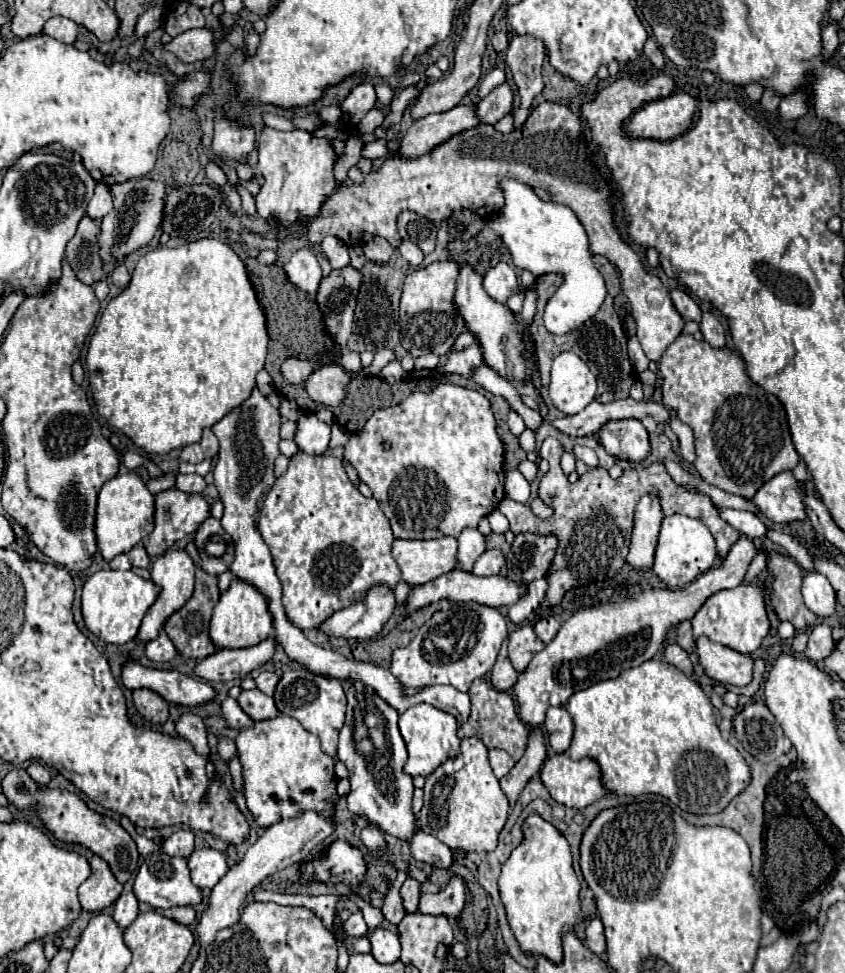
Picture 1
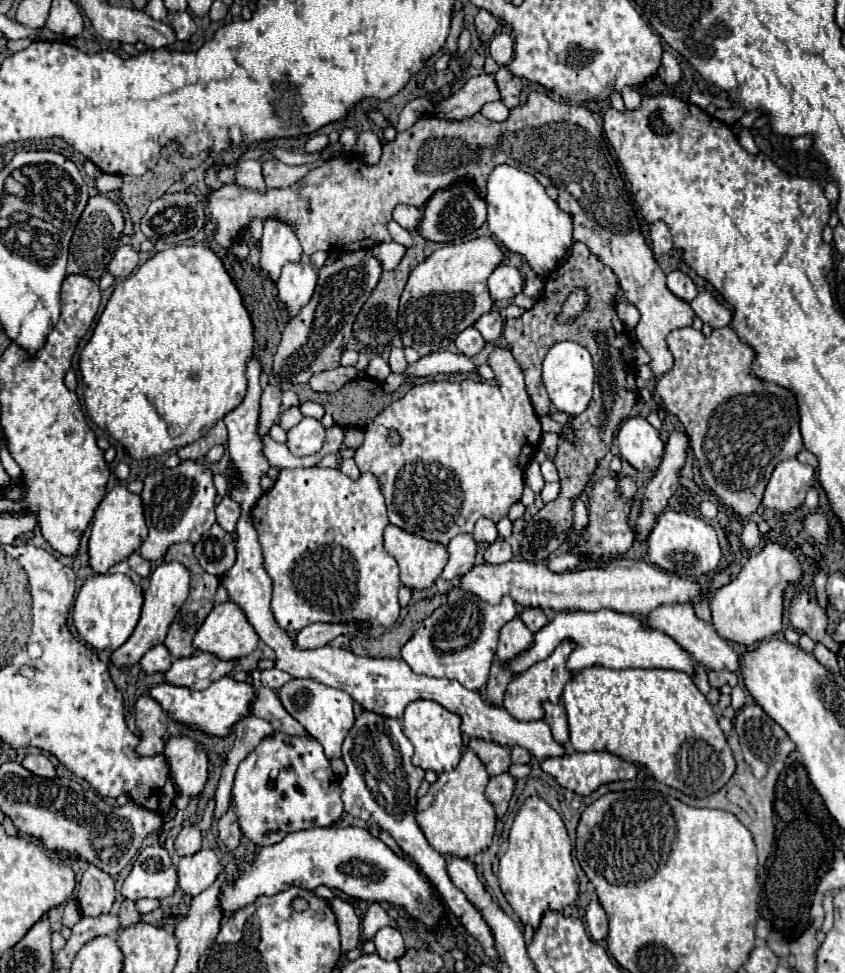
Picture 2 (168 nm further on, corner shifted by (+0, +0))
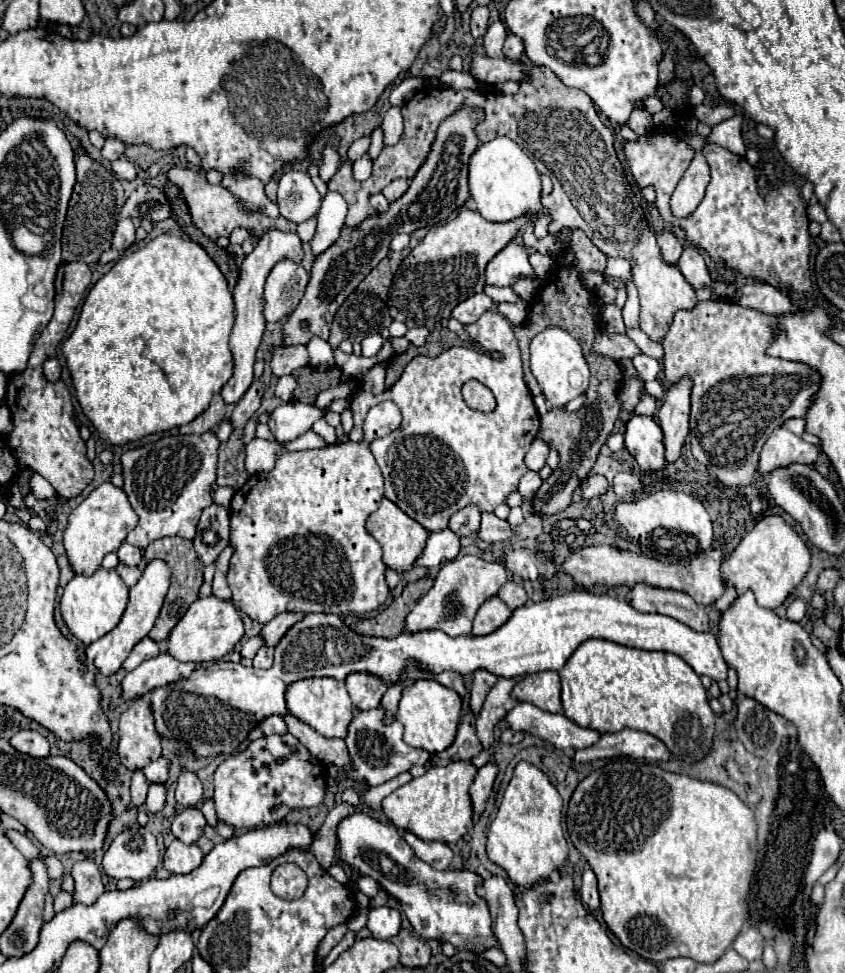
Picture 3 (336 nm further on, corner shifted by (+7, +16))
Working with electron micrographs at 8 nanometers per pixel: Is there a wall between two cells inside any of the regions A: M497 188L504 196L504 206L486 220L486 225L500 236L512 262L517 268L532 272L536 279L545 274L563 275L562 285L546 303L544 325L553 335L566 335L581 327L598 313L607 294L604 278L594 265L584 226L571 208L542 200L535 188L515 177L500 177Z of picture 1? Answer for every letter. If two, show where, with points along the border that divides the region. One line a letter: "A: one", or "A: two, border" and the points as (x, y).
A: one

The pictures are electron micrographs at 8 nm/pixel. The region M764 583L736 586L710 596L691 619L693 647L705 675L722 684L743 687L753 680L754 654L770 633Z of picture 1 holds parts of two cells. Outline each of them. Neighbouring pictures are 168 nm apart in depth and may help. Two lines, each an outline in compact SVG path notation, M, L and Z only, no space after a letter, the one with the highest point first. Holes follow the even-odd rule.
M764 583L736 586L727 590L720 590L710 596L691 619L693 639L706 636L712 642L723 644L746 655L754 656L761 646L764 637L770 633L770 620L764 601Z
M706 636L697 637L693 647L706 676L722 684L738 687L747 686L753 680L754 656L712 642Z

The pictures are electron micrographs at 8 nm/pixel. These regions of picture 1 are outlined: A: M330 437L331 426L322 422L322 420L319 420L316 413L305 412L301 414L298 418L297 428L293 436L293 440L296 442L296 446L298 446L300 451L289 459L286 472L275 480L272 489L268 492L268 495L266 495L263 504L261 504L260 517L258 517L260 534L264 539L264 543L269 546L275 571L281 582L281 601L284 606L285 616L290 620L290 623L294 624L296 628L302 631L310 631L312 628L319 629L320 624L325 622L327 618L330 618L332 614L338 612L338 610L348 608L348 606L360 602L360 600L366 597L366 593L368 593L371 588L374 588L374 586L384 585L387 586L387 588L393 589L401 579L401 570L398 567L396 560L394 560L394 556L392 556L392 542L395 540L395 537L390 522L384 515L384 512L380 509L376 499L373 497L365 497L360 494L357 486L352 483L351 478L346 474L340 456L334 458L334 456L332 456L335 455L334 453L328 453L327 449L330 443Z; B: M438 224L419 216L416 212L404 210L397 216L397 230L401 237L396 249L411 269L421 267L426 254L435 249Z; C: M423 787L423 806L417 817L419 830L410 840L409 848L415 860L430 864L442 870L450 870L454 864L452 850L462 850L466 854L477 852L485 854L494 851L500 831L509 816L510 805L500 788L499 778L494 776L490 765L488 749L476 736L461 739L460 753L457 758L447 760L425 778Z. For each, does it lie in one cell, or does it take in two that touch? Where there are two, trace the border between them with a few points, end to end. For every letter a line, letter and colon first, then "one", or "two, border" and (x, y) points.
A: two, border (300, 451), (308, 454), (328, 453)
B: two, border (401, 239), (413, 241), (424, 255)
C: two, border (419, 829), (443, 841), (452, 849)

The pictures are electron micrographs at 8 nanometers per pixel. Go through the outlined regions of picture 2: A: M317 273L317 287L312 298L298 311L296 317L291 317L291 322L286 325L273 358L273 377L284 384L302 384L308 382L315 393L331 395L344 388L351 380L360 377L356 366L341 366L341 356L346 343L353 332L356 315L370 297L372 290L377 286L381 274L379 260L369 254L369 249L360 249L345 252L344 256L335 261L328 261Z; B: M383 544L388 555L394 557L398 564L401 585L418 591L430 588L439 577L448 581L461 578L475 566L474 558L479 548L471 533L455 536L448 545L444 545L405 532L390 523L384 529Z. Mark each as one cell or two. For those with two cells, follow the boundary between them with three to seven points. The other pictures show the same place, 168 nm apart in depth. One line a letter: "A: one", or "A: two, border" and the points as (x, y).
A: two, border (340, 366), (317, 372), (308, 381)
B: two, border (447, 545), (448, 558), (440, 572), (441, 576)

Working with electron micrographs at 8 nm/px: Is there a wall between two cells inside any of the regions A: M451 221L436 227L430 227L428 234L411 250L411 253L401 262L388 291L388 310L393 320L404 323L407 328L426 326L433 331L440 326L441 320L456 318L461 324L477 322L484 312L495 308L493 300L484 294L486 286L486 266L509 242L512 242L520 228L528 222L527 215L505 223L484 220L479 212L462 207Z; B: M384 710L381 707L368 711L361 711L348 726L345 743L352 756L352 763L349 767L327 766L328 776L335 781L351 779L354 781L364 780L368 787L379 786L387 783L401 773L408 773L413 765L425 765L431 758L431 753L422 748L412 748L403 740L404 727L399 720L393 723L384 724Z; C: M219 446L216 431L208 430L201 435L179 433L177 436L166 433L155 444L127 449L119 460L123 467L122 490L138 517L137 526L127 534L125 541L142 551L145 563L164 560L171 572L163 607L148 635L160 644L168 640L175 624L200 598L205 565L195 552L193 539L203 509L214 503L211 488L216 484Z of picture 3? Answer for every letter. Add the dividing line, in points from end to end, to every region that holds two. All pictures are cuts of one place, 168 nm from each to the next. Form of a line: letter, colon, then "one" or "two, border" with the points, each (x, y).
A: two, border (483, 292), (473, 293), (467, 299), (463, 299), (451, 311), (451, 316)
B: one
C: two, border (192, 541), (180, 536), (165, 536), (155, 539), (141, 550)

